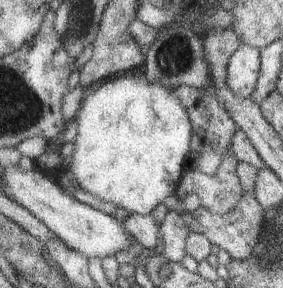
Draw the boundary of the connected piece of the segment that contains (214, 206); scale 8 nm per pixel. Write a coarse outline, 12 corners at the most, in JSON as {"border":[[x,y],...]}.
{"border":[[227,150],[213,175],[183,170],[174,192],[209,212],[230,212],[243,196]]}

